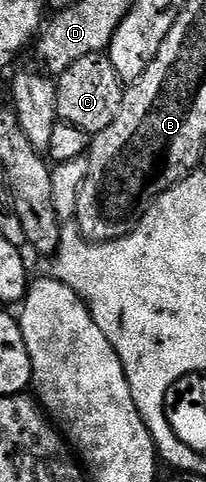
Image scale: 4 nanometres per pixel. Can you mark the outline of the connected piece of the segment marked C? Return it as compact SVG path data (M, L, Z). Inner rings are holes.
M90 53L90 57L81 57L56 79L58 120L82 129L89 137L97 135L118 117L125 90L126 84L118 77L118 69L114 69L107 54Z

